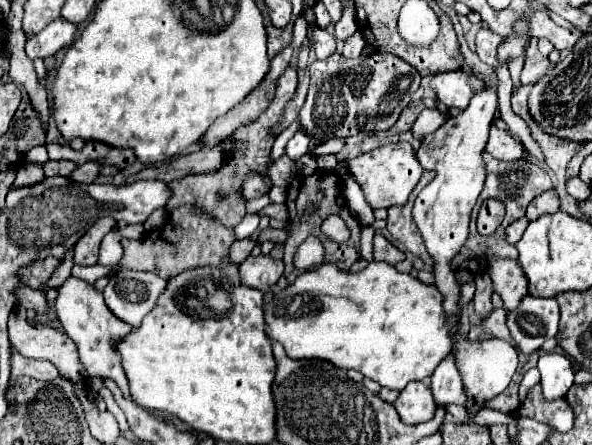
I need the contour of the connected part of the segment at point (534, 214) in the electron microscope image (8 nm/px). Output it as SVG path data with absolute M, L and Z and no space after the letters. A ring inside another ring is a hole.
M551 189L547 191L547 193L539 195L539 197L527 207L527 219L533 221L533 219L537 219L537 217L543 215L543 213L555 213L555 211L559 211L559 208L559 195L555 193L555 189Z

